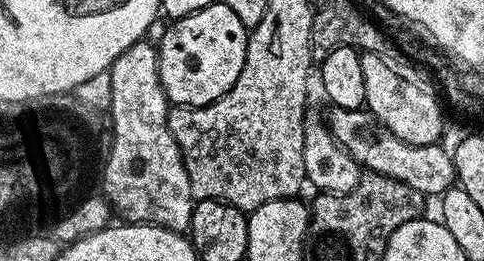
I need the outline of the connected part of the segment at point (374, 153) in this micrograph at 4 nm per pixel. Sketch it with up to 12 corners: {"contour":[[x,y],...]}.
{"contour":[[333,108],[335,140],[366,171],[445,194],[444,145],[407,144],[365,108]]}

